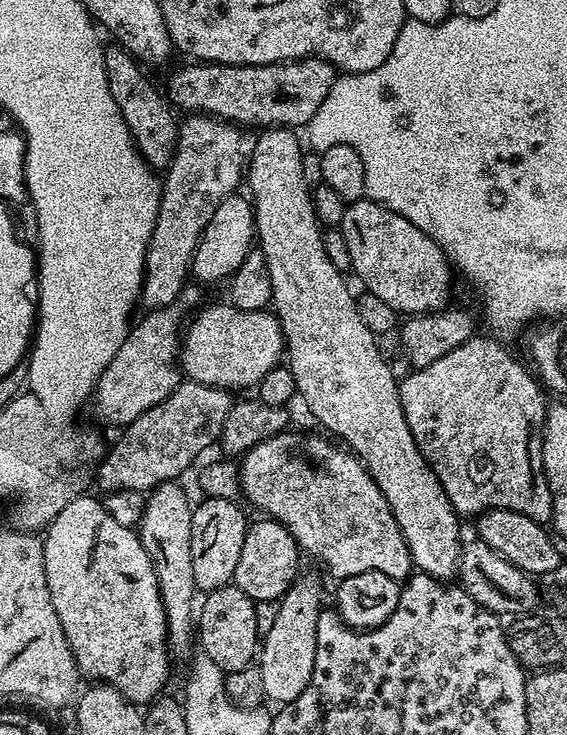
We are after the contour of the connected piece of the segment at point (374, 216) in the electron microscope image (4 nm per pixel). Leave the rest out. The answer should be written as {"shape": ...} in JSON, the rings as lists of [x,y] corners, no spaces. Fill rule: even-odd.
{"shape":[[[365,198],[345,207],[338,227],[350,249],[351,271],[367,291],[382,298],[397,314],[438,312],[449,307],[453,265],[434,238],[422,234],[414,222],[406,222],[394,210]]]}

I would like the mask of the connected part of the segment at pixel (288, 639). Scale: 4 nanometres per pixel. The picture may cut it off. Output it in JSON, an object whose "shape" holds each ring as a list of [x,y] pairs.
{"shape":[[[297,579],[296,583],[288,588],[288,592],[280,597],[280,609],[278,615],[274,617],[274,627],[270,629],[270,634],[262,638],[262,643],[258,648],[258,667],[262,674],[262,690],[269,701],[277,700],[277,705],[283,706],[294,702],[306,686],[310,686],[310,674],[314,674],[314,654],[318,646],[318,618],[322,611],[320,605],[320,588],[312,580]]]}

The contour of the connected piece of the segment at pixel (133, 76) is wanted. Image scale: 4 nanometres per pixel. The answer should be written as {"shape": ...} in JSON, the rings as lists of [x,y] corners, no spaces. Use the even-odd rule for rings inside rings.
{"shape":[[[119,46],[105,47],[104,65],[106,78],[110,82],[110,94],[122,114],[126,126],[130,130],[136,149],[142,154],[146,163],[153,169],[164,170],[172,163],[172,155],[176,153],[176,133],[178,131],[178,116],[167,95],[152,85],[152,80],[144,76],[145,69],[141,67],[135,56]]]}

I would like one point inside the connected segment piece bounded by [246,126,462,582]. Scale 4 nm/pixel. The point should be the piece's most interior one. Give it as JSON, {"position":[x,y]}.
{"position":[338,369]}

